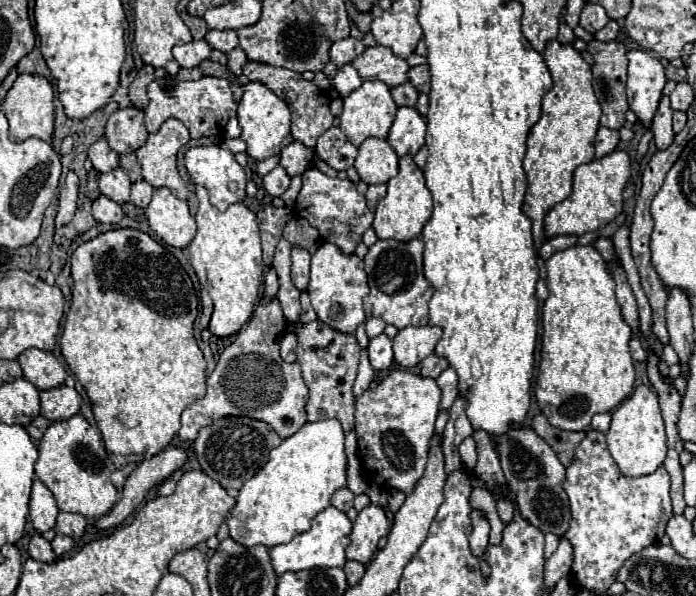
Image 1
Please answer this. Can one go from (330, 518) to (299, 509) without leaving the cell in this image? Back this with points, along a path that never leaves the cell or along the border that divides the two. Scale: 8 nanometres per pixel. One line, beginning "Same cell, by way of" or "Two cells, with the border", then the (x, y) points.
Two cells, with the border (269, 549), (280, 544), (288, 544), (294, 536), (307, 532), (311, 528), (312, 520), (322, 510), (331, 505)

